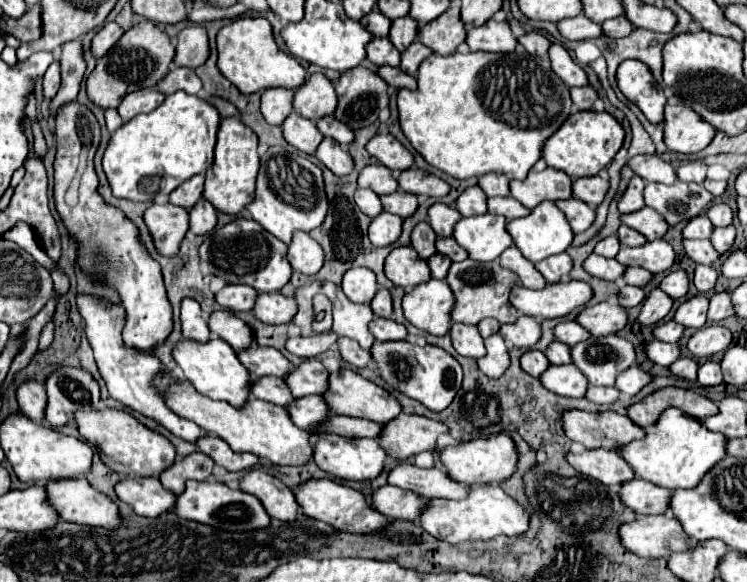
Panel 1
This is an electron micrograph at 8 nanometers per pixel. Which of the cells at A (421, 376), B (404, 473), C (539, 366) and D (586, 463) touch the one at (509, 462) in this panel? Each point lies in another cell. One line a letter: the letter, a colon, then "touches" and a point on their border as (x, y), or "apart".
A: apart
B: touches (452, 477)
C: apart
D: apart

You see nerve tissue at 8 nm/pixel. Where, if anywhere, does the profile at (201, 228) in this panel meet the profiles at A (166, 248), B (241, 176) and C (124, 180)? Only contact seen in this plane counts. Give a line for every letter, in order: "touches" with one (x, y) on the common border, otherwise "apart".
A: touches (189, 221)
B: touches (210, 203)
C: apart

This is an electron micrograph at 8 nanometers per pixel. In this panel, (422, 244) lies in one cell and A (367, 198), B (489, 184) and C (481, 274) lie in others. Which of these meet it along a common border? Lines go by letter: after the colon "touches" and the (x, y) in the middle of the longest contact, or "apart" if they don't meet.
A: apart
B: apart
C: apart

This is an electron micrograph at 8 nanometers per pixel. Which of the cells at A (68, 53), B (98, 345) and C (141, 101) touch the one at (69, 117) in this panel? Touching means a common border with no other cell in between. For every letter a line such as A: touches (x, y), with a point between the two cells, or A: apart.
A: touches (62, 104)
B: touches (122, 330)
C: apart

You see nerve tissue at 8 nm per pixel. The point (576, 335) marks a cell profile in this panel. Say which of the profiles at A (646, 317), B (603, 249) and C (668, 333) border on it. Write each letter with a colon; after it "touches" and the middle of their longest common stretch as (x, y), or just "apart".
A: apart
B: apart
C: apart

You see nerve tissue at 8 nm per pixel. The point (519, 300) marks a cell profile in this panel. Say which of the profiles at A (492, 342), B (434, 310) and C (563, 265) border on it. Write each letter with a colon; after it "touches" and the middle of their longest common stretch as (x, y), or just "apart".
A: apart
B: apart
C: touches (558, 281)

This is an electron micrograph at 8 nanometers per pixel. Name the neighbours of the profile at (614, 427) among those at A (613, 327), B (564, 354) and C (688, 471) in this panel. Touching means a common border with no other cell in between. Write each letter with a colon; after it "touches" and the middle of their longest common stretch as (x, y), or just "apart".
A: apart
B: apart
C: touches (634, 439)

